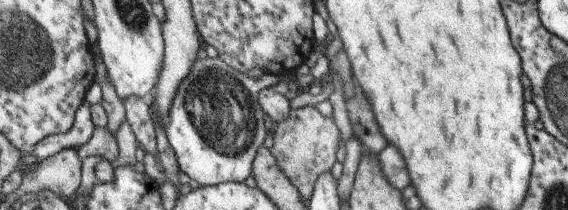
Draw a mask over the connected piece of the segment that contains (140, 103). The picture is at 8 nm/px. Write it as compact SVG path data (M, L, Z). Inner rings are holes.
M125 97L122 102L125 109L125 120L129 124L129 127L131 127L131 131L133 132L135 140L137 141L134 142L134 144L137 146L141 145L145 153L149 153L149 155L156 156L156 137L152 118L150 117L149 113L148 100L143 99L141 97Z

